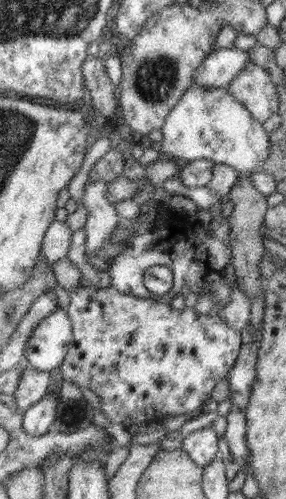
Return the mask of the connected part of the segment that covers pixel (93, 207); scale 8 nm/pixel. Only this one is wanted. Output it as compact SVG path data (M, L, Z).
M95 181L85 184L82 200L88 210L86 223L86 254L100 250L108 244L110 234L118 227L120 216L114 206L107 200L109 182Z

